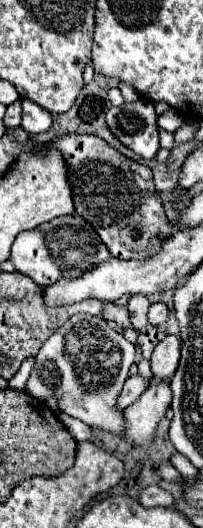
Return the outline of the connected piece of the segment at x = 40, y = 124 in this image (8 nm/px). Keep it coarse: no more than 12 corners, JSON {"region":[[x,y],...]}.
{"region":[[23,99],[21,127],[29,135],[47,131],[53,115],[35,101]]}

